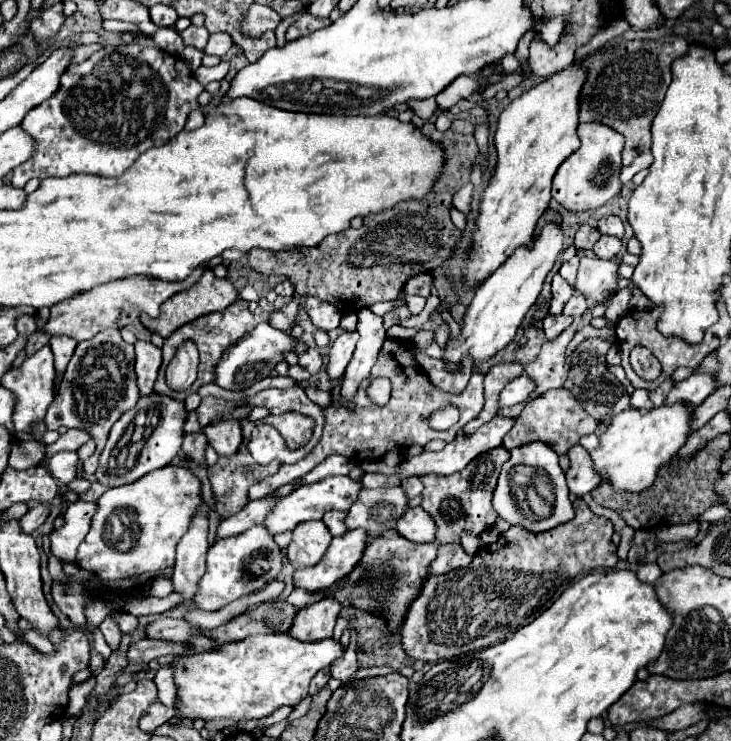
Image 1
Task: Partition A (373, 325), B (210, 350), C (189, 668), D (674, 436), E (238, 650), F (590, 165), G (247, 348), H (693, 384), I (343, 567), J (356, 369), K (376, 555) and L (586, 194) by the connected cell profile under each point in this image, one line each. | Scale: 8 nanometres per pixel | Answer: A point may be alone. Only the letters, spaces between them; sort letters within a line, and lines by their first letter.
A J
B
C E
D
F L
G
H
I
K

